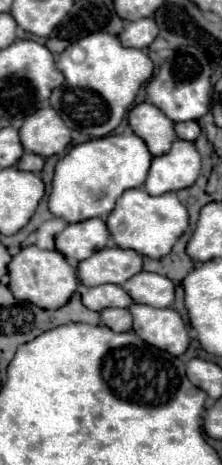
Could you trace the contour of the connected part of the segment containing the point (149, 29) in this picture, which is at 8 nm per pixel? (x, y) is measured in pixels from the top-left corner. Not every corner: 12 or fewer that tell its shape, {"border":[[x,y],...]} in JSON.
{"border":[[152,17],[126,23],[124,47],[146,49],[158,35]]}

